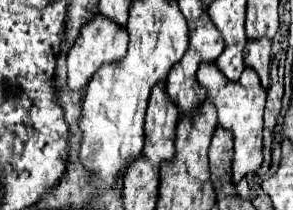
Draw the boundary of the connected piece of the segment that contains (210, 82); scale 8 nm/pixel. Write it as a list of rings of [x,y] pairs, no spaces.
[[[215,62],[207,64],[207,66],[199,66],[197,72],[197,82],[207,90],[207,100],[213,102],[213,106],[217,108],[217,116],[219,116],[219,126],[229,130],[233,134],[233,142],[235,142],[235,156],[233,156],[233,182],[237,184],[241,178],[245,178],[249,172],[257,170],[263,162],[263,138],[261,138],[261,130],[263,130],[263,108],[265,108],[265,90],[259,84],[259,76],[255,74],[255,70],[245,68],[239,82],[231,82],[227,80],[219,68],[215,66]]]

